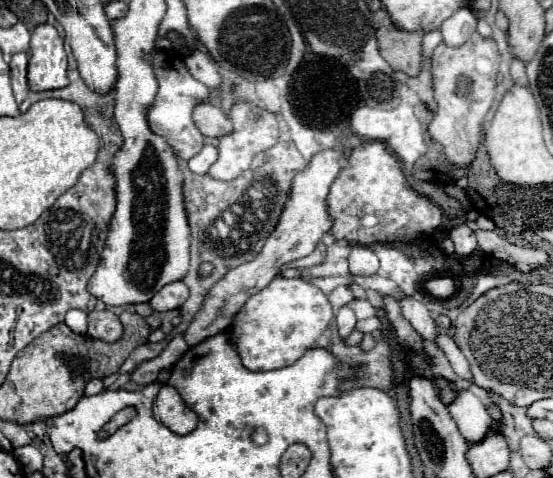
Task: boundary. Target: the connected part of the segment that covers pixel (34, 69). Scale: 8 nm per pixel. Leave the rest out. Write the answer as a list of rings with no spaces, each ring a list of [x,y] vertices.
[[[40,24],[32,32],[30,42],[30,64],[28,64],[30,88],[34,92],[40,92],[68,86],[66,68],[68,60],[62,38],[58,36],[54,26]]]

